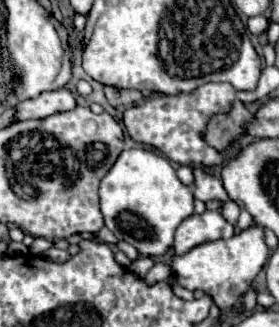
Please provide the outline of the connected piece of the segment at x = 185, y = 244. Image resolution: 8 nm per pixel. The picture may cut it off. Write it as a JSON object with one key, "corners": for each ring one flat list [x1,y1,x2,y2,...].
{"corners":[[206,210,202,214,192,214,186,220,182,220,174,236,174,250,182,254,202,242,230,236,234,236,234,226,226,222,220,212]]}

